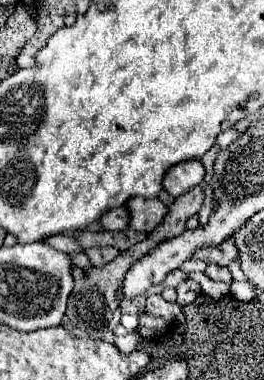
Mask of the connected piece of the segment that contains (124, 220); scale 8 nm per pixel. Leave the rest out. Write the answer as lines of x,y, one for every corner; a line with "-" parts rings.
116,208
116,210
110,210
108,214
104,214
100,224
104,226
104,230
120,232
120,230
126,230
130,226
130,214
126,208

